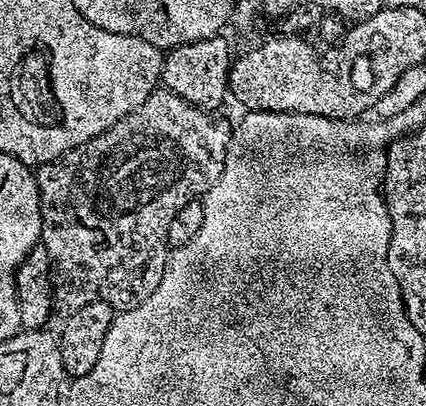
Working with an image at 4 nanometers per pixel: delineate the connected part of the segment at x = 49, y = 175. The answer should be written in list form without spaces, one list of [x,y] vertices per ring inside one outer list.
[[[167,90],[151,92],[133,112],[126,114],[114,126],[110,126],[102,134],[90,138],[90,142],[82,142],[82,146],[74,146],[74,150],[66,150],[57,160],[49,164],[39,165],[35,169],[38,190],[40,191],[40,209],[42,210],[42,246],[50,258],[50,274],[52,275],[52,302],[64,314],[82,310],[82,306],[90,306],[90,302],[106,302],[116,312],[124,312],[127,308],[138,306],[158,290],[158,282],[162,282],[162,274],[168,261],[168,231],[170,222],[174,222],[174,214],[186,206],[186,202],[200,200],[208,193],[210,186],[218,182],[224,169],[228,141],[230,139],[230,124],[224,120],[215,120],[211,111],[196,108],[190,102],[178,98],[178,94]]]

